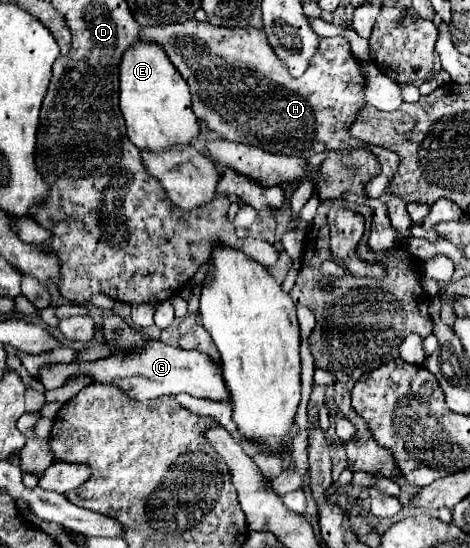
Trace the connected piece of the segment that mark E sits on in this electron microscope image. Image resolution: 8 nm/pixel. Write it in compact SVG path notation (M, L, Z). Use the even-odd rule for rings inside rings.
M133 42L121 56L119 62L119 108L127 124L127 136L137 148L149 148L151 152L163 152L169 144L191 144L191 140L199 134L197 116L191 110L191 94L189 86L169 62L165 50L157 42Z

